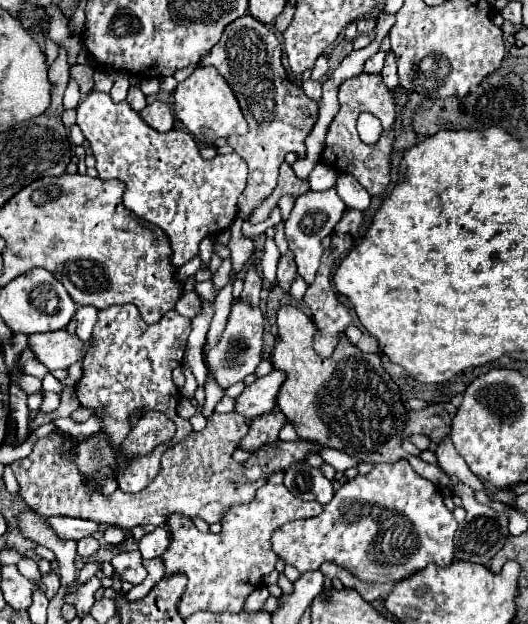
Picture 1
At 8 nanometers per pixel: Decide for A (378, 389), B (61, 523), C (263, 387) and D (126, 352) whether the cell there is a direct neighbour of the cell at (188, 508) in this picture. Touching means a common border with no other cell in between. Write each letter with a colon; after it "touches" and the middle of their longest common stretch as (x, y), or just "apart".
A: touches (312, 440)
B: touches (76, 517)
C: touches (241, 416)
D: touches (181, 438)

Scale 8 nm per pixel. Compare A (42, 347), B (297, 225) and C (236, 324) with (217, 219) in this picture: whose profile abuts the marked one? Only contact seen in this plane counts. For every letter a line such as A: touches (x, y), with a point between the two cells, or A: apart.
A: apart
B: apart
C: apart

